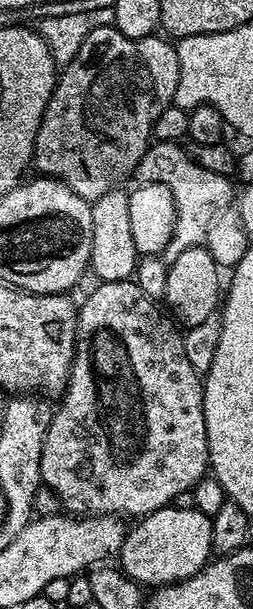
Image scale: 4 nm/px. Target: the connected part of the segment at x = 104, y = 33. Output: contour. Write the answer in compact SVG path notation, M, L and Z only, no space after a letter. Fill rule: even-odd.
M115 25L90 32L74 59L59 70L50 103L44 108L36 136L35 172L61 181L89 203L117 188L124 183L120 181L135 174L142 155L146 155L149 145L153 144L156 120L175 102L179 74L175 44L163 36L153 35L135 41L122 35Z

